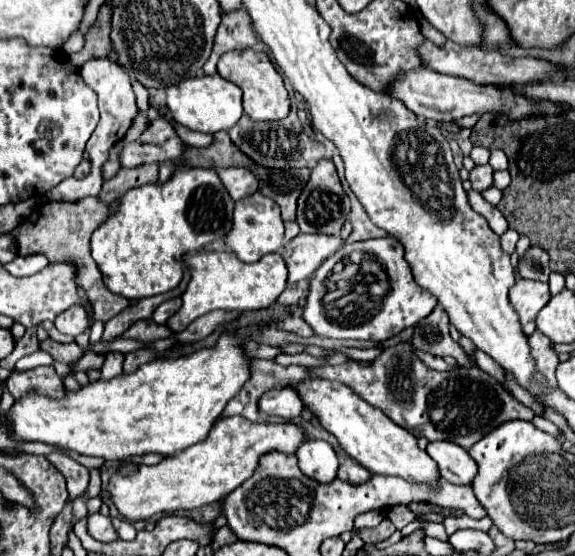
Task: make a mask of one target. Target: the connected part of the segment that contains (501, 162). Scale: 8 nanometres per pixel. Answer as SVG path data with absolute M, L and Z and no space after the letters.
M492 150L489 164L495 171L505 170L508 169L508 158L502 150Z

